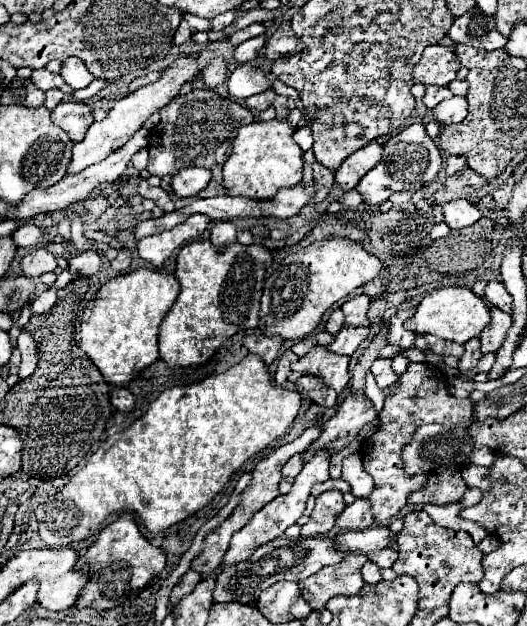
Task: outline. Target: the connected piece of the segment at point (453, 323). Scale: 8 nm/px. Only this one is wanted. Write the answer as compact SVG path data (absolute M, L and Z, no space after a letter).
M443 287L443 289L435 289L429 295L425 295L419 307L415 309L415 315L407 319L403 325L405 329L419 333L419 335L431 333L447 341L467 343L469 339L479 337L479 333L487 327L489 321L491 321L491 313L489 313L489 305L485 303L485 299L477 297L467 287Z

